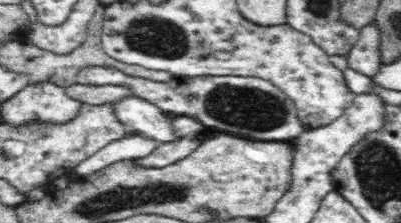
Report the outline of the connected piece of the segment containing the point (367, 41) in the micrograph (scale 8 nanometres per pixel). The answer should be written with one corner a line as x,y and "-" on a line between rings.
375,18
371,24
361,28
361,36
355,48
349,52
349,70
373,78
379,72
379,68
385,64
379,52
381,44
383,44
383,32
381,24

